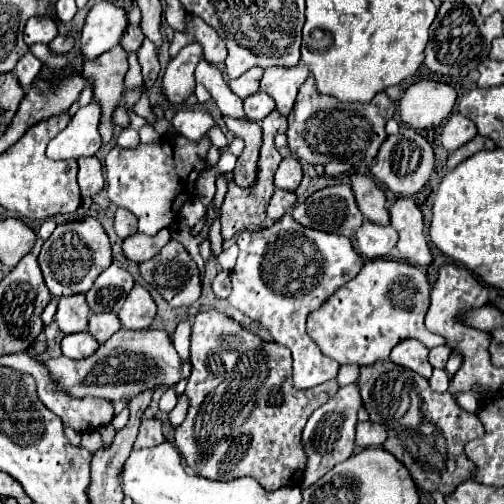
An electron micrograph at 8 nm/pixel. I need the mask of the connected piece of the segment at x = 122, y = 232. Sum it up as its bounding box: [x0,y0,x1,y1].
[114,208,136,238]

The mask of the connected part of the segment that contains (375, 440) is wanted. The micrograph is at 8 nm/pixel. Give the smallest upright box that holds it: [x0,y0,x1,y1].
[356,422,386,448]

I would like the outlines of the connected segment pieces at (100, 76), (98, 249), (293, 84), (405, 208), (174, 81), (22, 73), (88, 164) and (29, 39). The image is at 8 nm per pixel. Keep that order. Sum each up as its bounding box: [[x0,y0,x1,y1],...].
[[82,44,128,144],[38,218,112,296],[260,64,308,116],[390,198,432,266],[160,44,202,104],[12,52,44,88],[78,156,104,198],[24,16,56,46]]

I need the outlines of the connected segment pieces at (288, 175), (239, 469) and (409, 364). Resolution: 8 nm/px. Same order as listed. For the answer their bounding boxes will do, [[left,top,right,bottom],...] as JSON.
[[274,158,302,190],[174,310,338,490],[390,340,432,378]]

